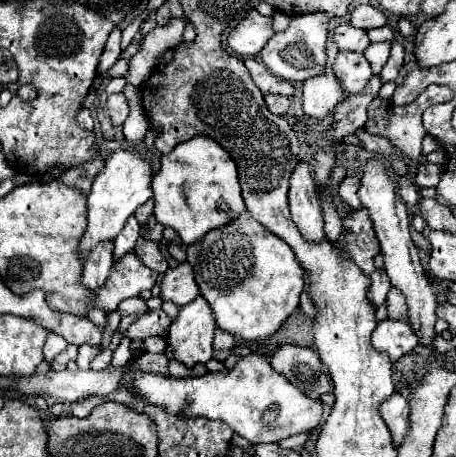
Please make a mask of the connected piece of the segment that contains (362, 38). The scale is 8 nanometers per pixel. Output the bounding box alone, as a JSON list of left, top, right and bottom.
[335,21,369,53]

